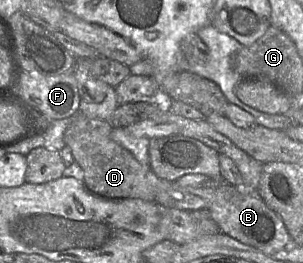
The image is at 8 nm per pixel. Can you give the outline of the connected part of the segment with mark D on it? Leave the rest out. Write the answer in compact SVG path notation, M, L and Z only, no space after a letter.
M79 111L67 128L64 141L83 170L84 186L89 192L107 199L138 198L154 202L159 178L150 166L142 165L130 151L112 139L112 130L106 120L89 118Z

